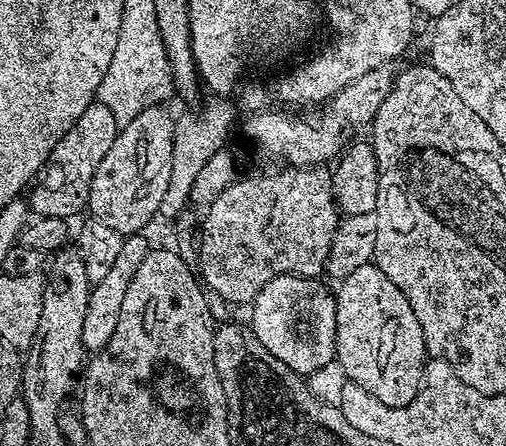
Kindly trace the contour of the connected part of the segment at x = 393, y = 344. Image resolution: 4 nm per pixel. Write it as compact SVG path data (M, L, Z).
M376 265L356 268L341 279L340 286L342 291L336 294L337 365L342 365L349 381L360 384L364 392L372 392L376 400L389 406L407 406L421 390L428 365L421 320L404 292Z

